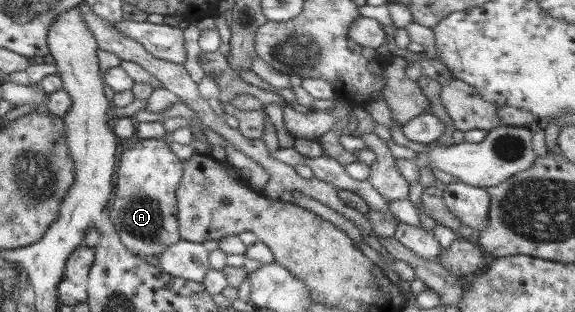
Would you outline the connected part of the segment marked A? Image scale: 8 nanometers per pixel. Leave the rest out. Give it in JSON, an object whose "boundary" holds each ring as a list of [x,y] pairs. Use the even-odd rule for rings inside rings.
{"boundary":[[[138,139],[130,150],[121,150],[118,155],[116,167],[120,170],[116,170],[116,184],[113,184],[114,200],[108,204],[111,223],[130,254],[158,256],[180,240],[175,191],[183,174],[182,161],[158,139]]]}

